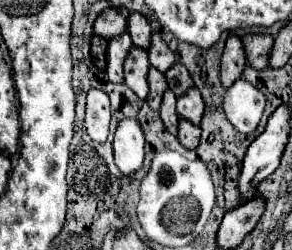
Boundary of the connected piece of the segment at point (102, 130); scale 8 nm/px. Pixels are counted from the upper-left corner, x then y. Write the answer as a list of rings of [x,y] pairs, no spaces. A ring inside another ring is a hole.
[[[90,89],[86,101],[86,119],[84,119],[88,135],[104,143],[108,139],[108,125],[110,125],[110,99],[104,91]]]

